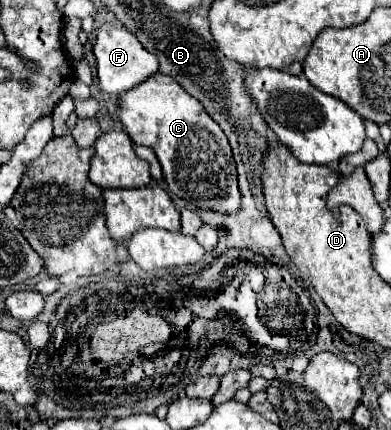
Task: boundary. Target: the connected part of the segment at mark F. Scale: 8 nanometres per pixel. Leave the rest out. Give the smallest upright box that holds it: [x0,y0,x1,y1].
[93,24,159,94]

